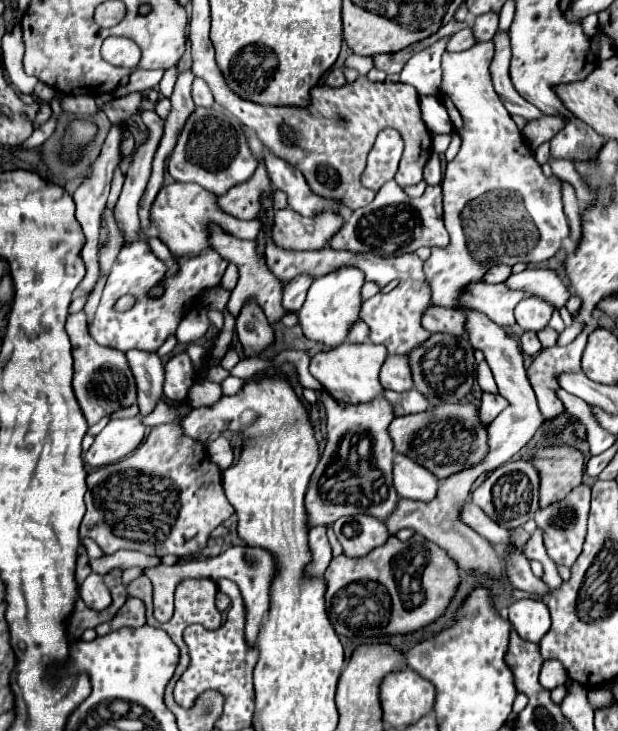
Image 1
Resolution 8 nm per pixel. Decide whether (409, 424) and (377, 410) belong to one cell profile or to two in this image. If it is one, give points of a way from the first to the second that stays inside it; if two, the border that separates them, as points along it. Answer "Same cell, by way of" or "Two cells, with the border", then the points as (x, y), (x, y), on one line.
Two cells, with the border (395, 417), (395, 419), (390, 423), (390, 426), (387, 428), (388, 433), (390, 434), (390, 437), (393, 441), (393, 450), (395, 451), (395, 454)

